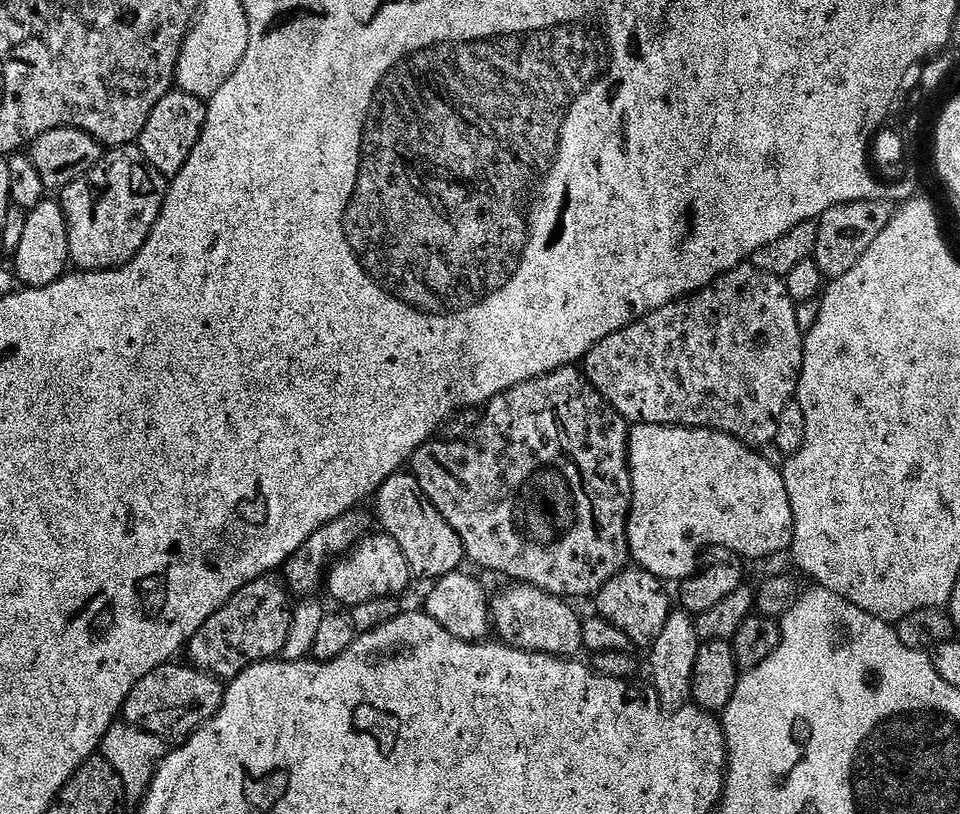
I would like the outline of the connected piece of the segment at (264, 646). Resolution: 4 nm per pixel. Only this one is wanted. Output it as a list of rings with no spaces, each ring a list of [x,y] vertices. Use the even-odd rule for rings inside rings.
[[[260,576],[254,582],[242,586],[242,590],[238,590],[230,598],[230,602],[226,602],[226,606],[222,606],[217,612],[210,614],[210,618],[206,618],[206,622],[202,622],[202,626],[194,634],[194,638],[189,640],[186,645],[186,656],[189,656],[187,659],[201,672],[207,672],[208,675],[215,676],[221,682],[230,682],[252,664],[275,660],[283,653],[286,634],[290,632],[293,605],[288,604],[290,593],[287,587],[279,579],[276,579],[277,581],[272,579],[276,578]]]

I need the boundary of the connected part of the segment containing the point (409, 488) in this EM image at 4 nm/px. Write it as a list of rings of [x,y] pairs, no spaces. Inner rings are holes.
[[[397,474],[391,476],[383,486],[377,490],[376,516],[380,519],[379,527],[387,532],[398,546],[402,546],[402,554],[406,554],[406,562],[413,577],[435,582],[441,576],[457,571],[460,563],[465,563],[466,557],[462,538],[442,518],[440,511],[428,500],[428,495],[422,490],[420,483],[411,474]]]

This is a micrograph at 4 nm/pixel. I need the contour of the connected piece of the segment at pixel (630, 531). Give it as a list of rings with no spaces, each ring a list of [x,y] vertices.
[[[632,424],[628,434],[628,480],[632,488],[630,487],[630,507],[626,529],[631,559],[643,571],[654,574],[662,581],[683,582],[698,571],[696,559],[699,558],[703,548],[725,548],[726,551],[733,552],[733,554],[728,553],[733,557],[745,556],[748,560],[764,560],[767,556],[778,555],[779,552],[787,553],[792,547],[790,498],[786,494],[781,469],[771,468],[760,455],[759,451],[749,448],[741,440],[736,440],[724,432],[714,432],[711,428],[681,428],[670,424]]]

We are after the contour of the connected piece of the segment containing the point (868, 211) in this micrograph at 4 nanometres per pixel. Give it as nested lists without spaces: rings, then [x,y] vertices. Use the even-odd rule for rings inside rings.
[[[863,200],[853,204],[840,204],[837,208],[826,210],[826,214],[821,216],[816,224],[814,259],[820,268],[821,277],[835,278],[854,270],[854,266],[862,258],[862,254],[866,254],[866,250],[870,250],[874,238],[878,238],[878,234],[882,234],[882,230],[886,230],[886,226],[892,220],[893,211],[893,205],[886,200]]]

